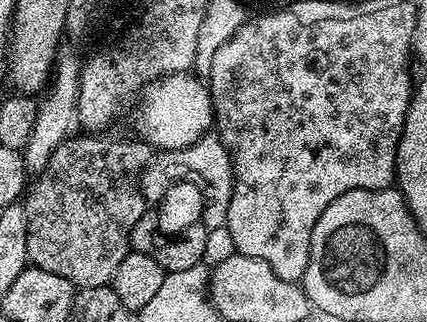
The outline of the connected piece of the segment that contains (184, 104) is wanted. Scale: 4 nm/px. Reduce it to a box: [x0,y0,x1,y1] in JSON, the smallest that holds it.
[133,72,215,151]

